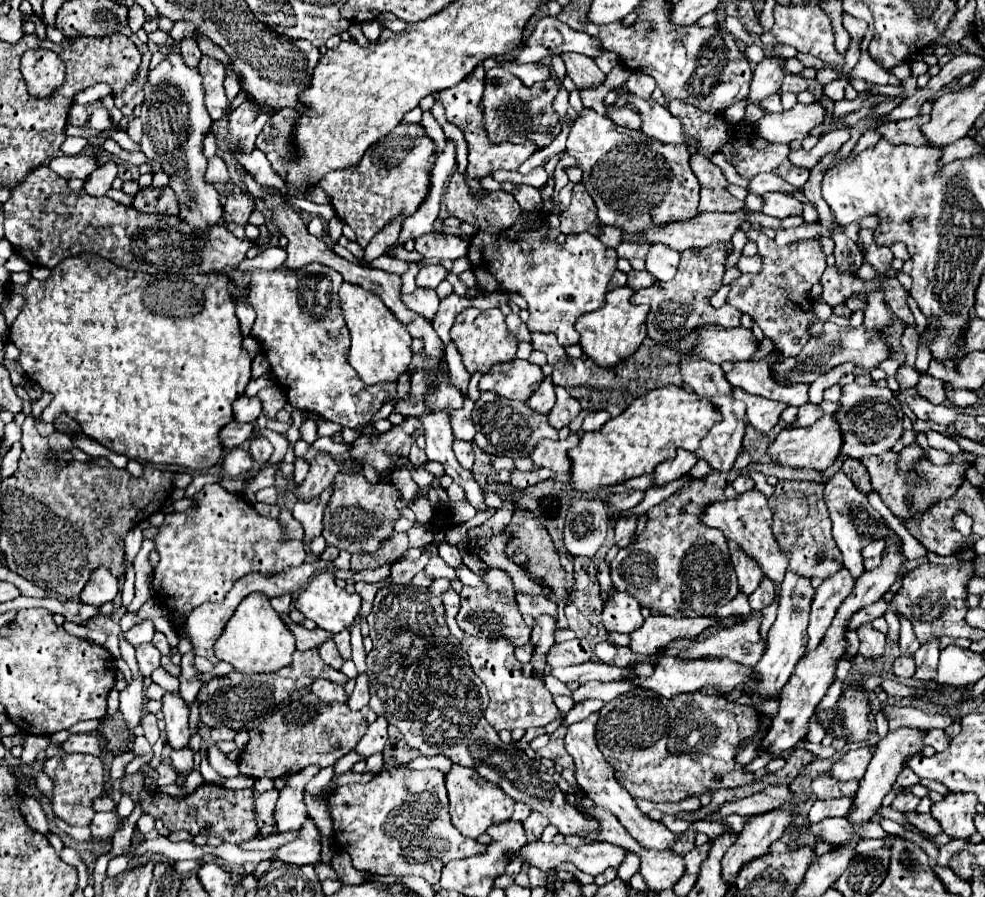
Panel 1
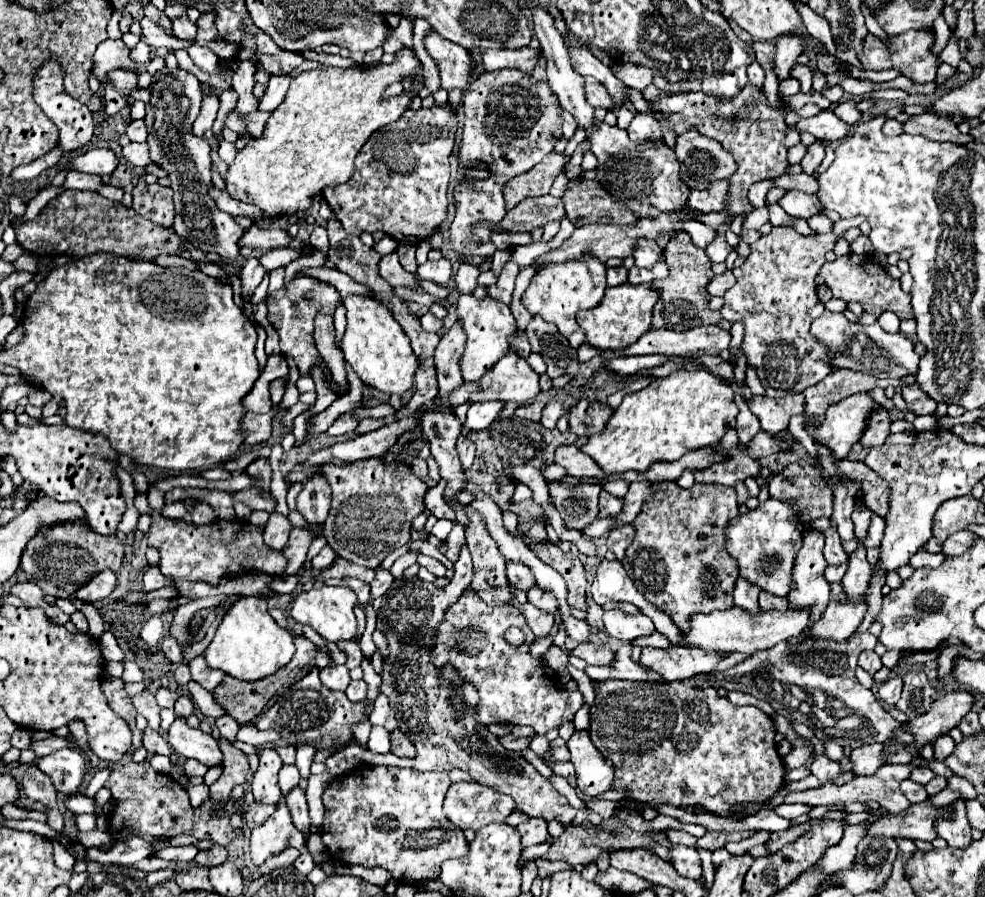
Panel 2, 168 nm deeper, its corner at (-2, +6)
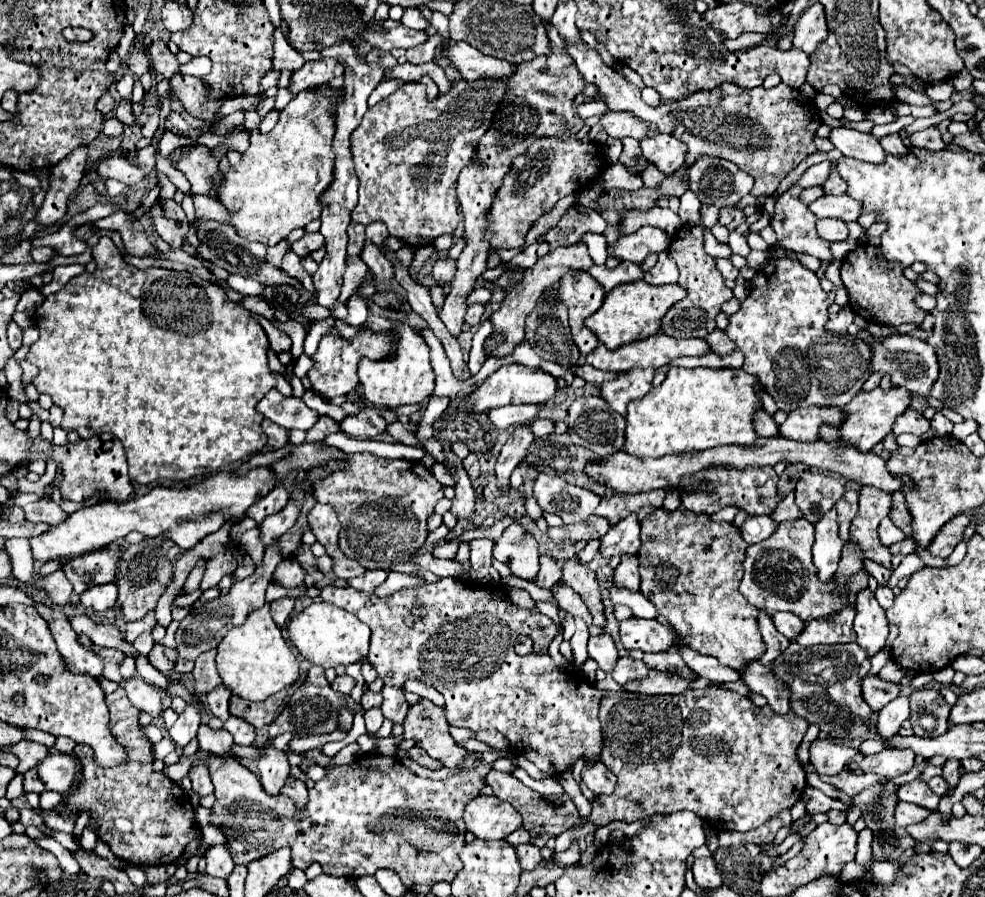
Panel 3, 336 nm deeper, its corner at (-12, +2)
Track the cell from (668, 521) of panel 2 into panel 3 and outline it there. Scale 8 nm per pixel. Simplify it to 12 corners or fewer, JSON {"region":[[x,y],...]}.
{"region":[[656,509],[640,591],[694,651],[764,655],[732,523]]}

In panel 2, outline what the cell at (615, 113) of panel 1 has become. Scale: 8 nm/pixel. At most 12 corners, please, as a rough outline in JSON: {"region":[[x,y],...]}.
{"region":[[636,113],[626,129],[632,141],[662,143],[660,123],[650,113]]}

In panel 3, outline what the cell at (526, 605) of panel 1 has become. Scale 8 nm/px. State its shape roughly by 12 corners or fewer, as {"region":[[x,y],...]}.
{"region":[[512,523],[494,559],[520,579],[538,573],[538,543]]}

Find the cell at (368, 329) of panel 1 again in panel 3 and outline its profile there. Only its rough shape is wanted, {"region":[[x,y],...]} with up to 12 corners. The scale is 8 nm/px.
{"region":[[396,325],[398,353],[362,359],[364,399],[396,409],[434,393],[430,349]]}

